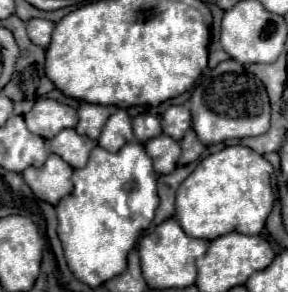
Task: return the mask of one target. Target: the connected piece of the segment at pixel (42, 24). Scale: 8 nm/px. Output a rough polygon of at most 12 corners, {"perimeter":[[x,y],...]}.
{"perimeter":[[30,19],[26,29],[34,45],[50,45],[54,31],[48,19]]}

